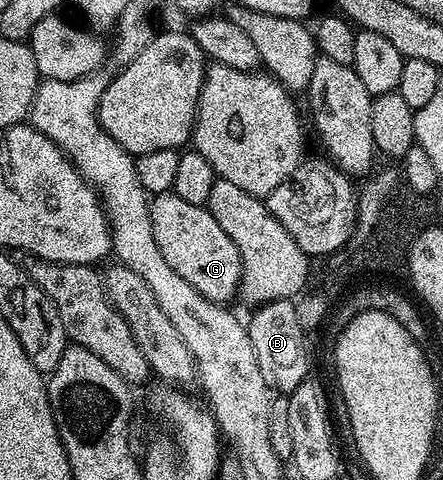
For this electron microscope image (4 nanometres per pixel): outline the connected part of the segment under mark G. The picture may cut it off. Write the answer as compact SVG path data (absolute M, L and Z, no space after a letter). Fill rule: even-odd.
M165 191L149 200L151 229L155 233L155 245L163 253L163 261L187 281L203 297L213 303L228 304L229 298L238 294L241 285L241 258L235 241L223 233L219 221L211 217L208 206L190 205L183 197Z

